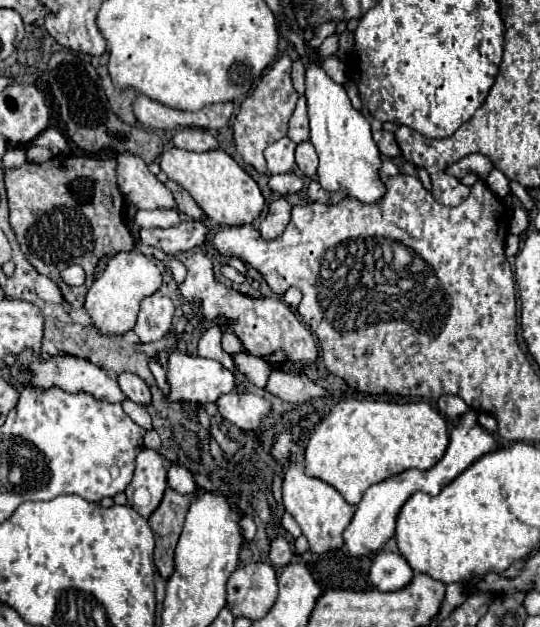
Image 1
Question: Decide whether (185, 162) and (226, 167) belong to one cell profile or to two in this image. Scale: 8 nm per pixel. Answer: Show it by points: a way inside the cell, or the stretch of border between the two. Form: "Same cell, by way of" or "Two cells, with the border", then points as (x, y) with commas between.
Same cell, by way of (188, 169), (225, 172)

